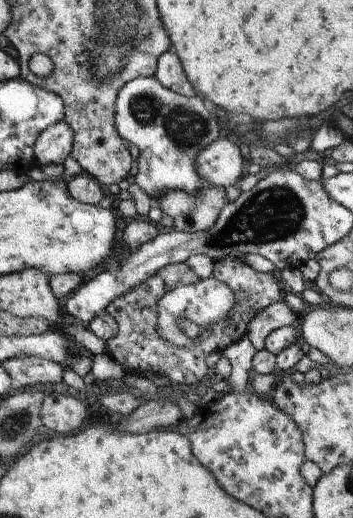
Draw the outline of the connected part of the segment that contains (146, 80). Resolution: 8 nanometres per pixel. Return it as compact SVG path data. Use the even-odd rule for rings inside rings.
M155 76L138 77L130 81L121 89L117 97L117 127L122 138L130 145L135 144L139 148L138 172L133 181L142 188L150 198L157 200L166 191L185 190L195 195L202 187L208 184L197 174L195 162L202 149L205 149L212 141L219 136L220 126L214 114L208 112L203 98L198 96L186 97L179 95L176 91L170 90Z

